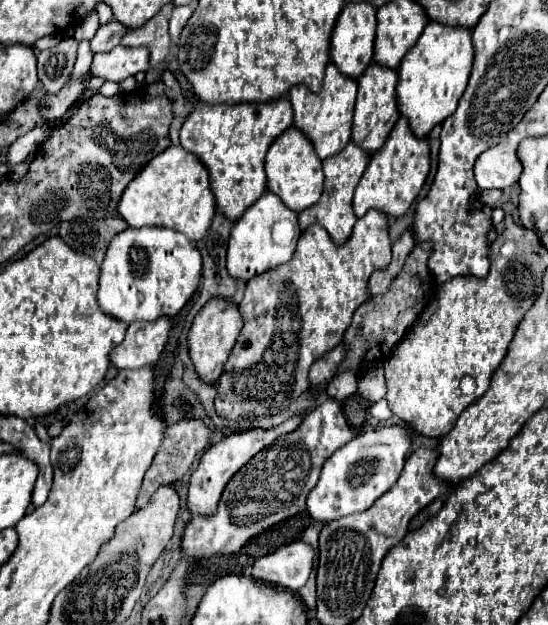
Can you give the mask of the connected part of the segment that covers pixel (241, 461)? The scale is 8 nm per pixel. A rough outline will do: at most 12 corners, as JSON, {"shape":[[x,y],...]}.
{"shape":[[250,429],[212,445],[192,471],[188,507],[212,515],[224,485],[258,451],[298,429]]}

